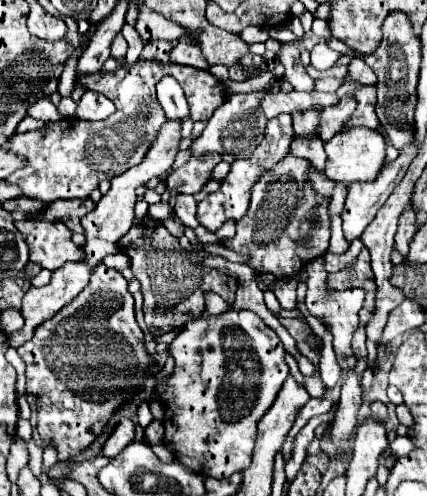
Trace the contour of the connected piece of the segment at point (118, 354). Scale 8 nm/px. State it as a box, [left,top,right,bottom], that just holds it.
[17,266,155,462]

